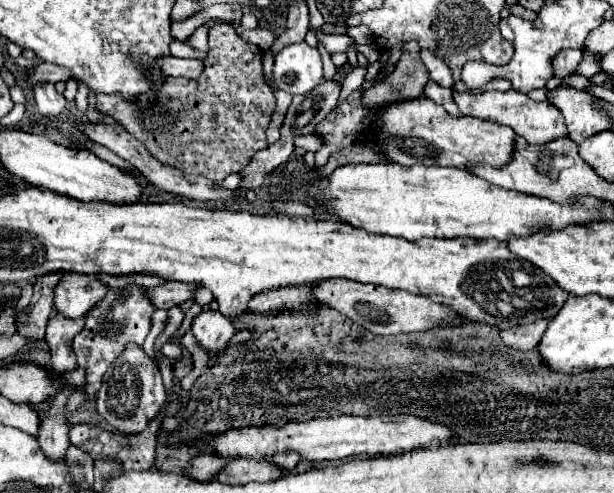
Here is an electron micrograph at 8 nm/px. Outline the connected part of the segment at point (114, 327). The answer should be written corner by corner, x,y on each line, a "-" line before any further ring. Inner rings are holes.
129,284
125,288
109,288
103,300
93,306
85,316
85,328
81,334
73,338
73,352
77,356
79,368
85,372
85,388
83,394
87,396
87,402
95,400
95,394
101,386
101,376
113,364
113,360
125,350
125,344
135,342
143,344
145,336
151,330
151,316
155,312
155,306
151,304
145,286

